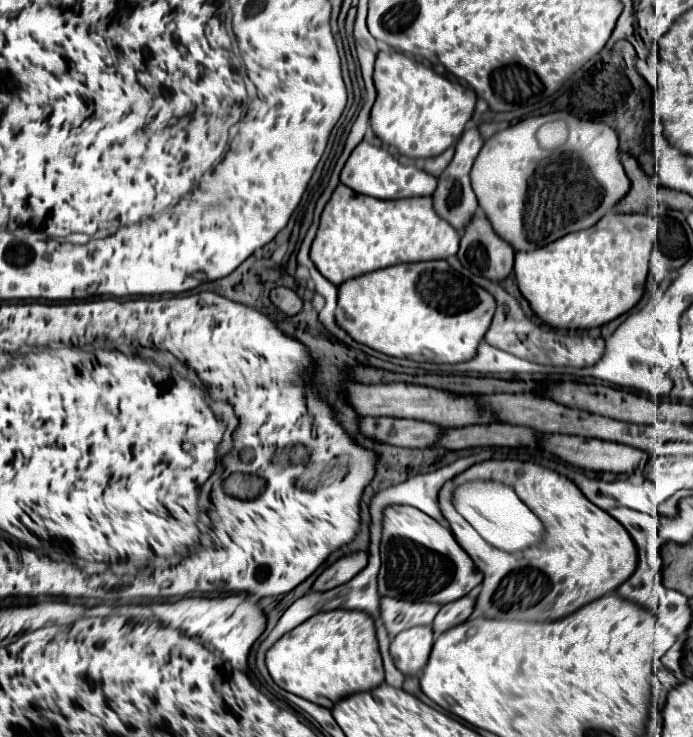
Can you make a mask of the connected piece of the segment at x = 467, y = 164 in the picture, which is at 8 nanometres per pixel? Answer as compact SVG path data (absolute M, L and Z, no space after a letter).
M470 127L464 131L464 135L460 137L460 141L456 143L456 155L452 159L452 163L448 165L448 169L440 175L438 179L438 189L434 191L432 199L434 199L434 209L436 213L446 219L448 223L452 223L454 229L462 229L464 223L478 211L478 199L472 191L472 185L470 185L470 171L472 171L472 165L480 153L484 145L484 139L480 135L480 131L476 127Z

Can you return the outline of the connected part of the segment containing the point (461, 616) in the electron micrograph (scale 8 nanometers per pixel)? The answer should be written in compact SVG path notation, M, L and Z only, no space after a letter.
M466 595L466 597L462 597L462 599L456 599L456 601L452 601L452 603L442 605L440 613L436 615L436 619L434 619L434 623L432 623L434 635L438 637L438 635L444 633L446 629L464 623L464 621L472 615L474 603L476 603L476 601Z

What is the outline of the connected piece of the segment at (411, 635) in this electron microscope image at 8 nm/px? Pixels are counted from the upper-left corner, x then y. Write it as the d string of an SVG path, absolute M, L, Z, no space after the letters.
M430 625L412 627L412 629L398 633L390 645L390 655L394 659L394 665L406 677L418 675L428 663L432 643L434 643L434 635L432 635Z

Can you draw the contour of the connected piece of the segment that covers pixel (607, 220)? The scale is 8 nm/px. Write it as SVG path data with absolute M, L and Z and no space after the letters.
M614 213L604 215L594 227L568 233L556 239L548 247L536 251L518 251L515 255L513 273L518 289L530 303L532 311L548 325L562 329L592 329L600 327L622 313L630 311L644 295L650 253L658 241L658 221L646 213Z

